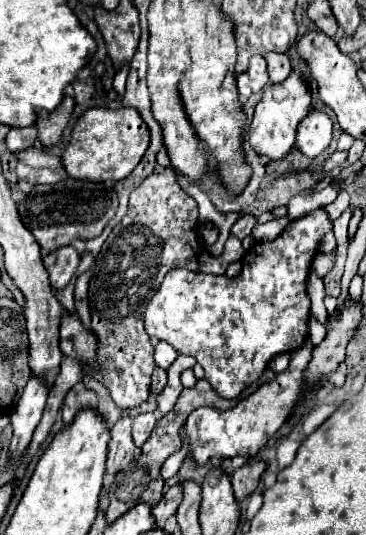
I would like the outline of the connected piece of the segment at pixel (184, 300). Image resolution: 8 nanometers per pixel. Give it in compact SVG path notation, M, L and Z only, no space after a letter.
M322 209L308 213L306 217L292 221L280 237L274 241L254 243L244 259L242 273L238 277L226 275L206 275L192 273L188 269L172 269L158 293L146 307L144 325L150 337L158 337L168 341L178 353L194 357L206 373L206 381L218 391L224 399L234 399L248 385L258 381L258 377L266 371L268 363L280 353L292 353L302 347L308 339L308 317L310 317L310 297L306 291L306 279L312 265L312 257L316 255L318 243L324 233L332 229L328 215Z

